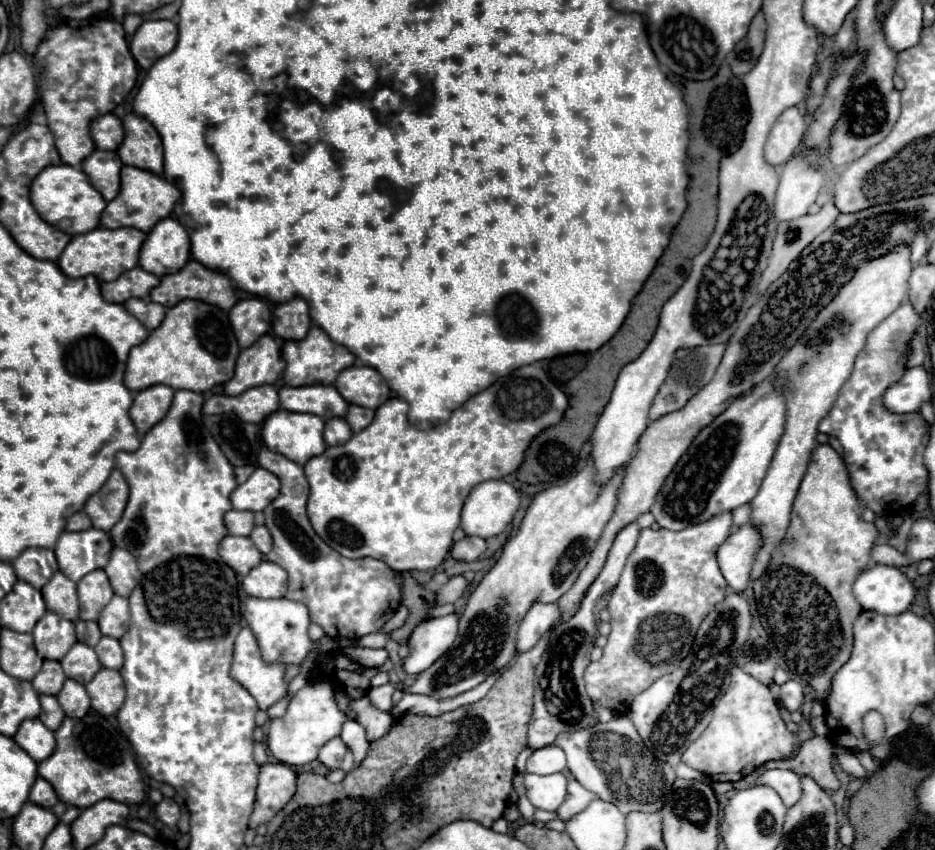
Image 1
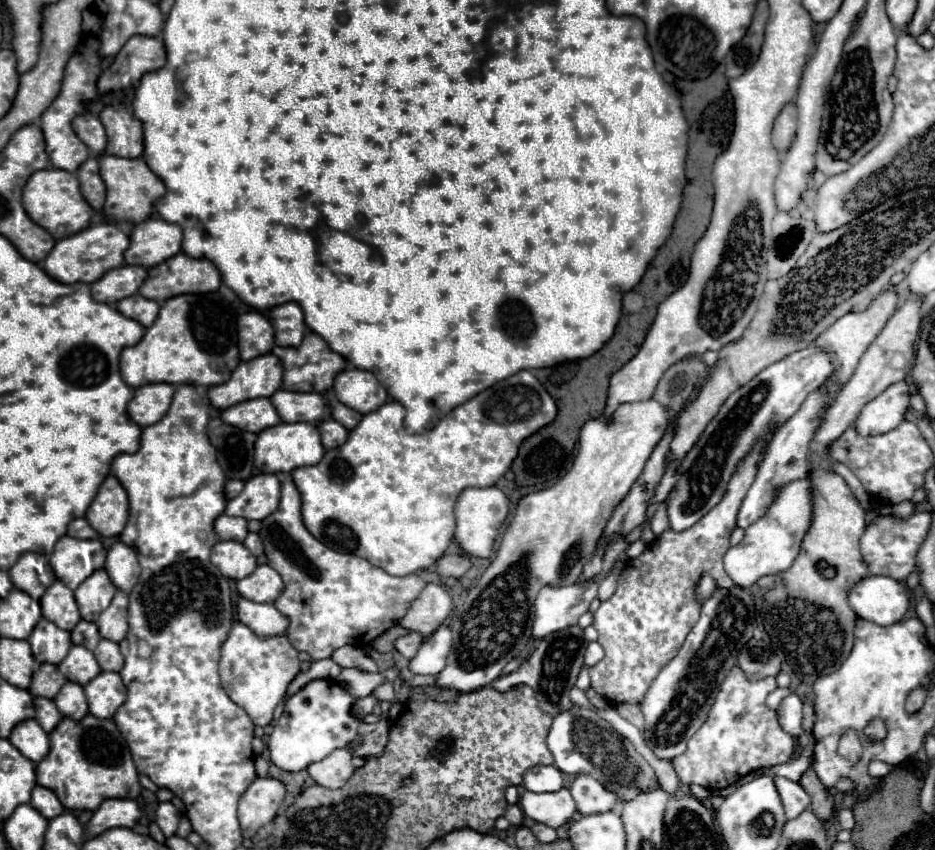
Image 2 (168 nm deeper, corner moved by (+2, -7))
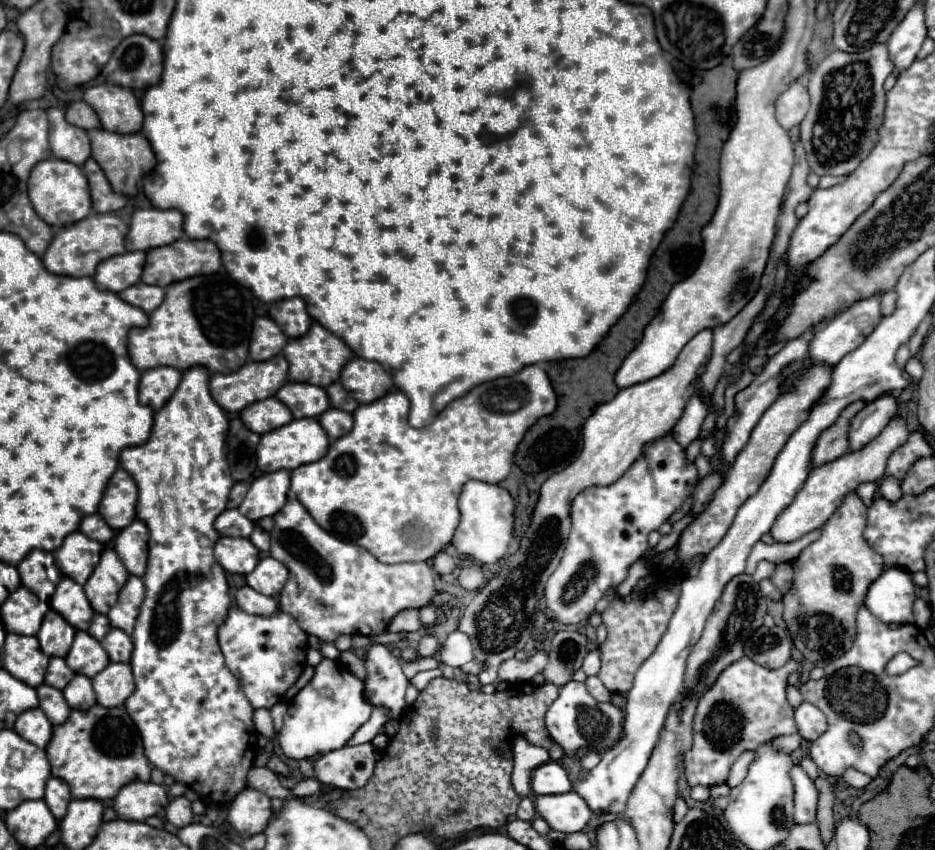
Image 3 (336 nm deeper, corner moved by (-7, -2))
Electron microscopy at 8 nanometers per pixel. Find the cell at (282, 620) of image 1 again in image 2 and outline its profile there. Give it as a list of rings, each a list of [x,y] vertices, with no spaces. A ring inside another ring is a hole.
[[[242,597],[236,611],[238,619],[248,625],[256,635],[282,635],[288,629],[288,619],[270,603],[254,603]]]

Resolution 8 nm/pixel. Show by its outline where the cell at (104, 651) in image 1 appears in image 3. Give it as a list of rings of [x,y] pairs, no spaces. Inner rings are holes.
[[[113,628],[107,634],[107,638],[103,638],[101,646],[105,648],[111,662],[129,662],[131,652],[133,652],[131,638],[123,630],[117,630],[117,628]]]

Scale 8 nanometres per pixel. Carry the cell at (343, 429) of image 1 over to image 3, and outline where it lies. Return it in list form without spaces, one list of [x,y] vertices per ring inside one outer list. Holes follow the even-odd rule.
[[[329,408],[327,412],[323,412],[319,416],[319,424],[325,428],[327,436],[333,440],[339,440],[341,436],[349,434],[353,428],[353,416],[349,412],[337,410],[337,408]]]

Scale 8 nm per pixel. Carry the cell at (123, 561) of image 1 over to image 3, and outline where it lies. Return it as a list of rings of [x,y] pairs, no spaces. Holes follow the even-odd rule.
[[[135,520],[131,526],[123,528],[115,538],[115,552],[125,564],[127,572],[133,576],[143,576],[147,568],[147,526]]]

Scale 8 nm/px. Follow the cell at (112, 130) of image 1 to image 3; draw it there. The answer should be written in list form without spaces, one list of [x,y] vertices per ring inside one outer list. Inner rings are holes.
[[[73,102],[73,104],[69,104],[69,108],[65,112],[65,118],[67,118],[69,124],[79,126],[83,130],[101,128],[99,116],[95,114],[95,110],[87,102]]]

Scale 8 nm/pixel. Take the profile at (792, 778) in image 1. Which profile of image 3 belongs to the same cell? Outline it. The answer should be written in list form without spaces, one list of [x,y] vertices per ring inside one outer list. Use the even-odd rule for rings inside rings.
[[[799,766],[791,768],[791,780],[795,786],[795,822],[815,822],[817,788],[813,780]]]

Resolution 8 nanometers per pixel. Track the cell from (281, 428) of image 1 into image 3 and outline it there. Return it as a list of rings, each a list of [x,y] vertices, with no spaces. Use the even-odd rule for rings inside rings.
[[[315,418],[291,420],[289,424],[261,436],[259,450],[257,450],[257,466],[263,472],[283,470],[283,468],[285,470],[295,470],[301,464],[309,464],[309,462],[315,462],[315,460],[323,458],[327,454],[327,448],[329,448],[327,432],[319,426],[319,422]]]

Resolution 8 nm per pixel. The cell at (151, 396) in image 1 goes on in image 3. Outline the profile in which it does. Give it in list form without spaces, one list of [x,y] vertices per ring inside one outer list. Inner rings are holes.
[[[161,366],[145,370],[139,382],[139,402],[157,412],[163,406],[163,402],[167,402],[167,398],[171,398],[171,394],[177,390],[179,382],[181,372],[175,368]]]

